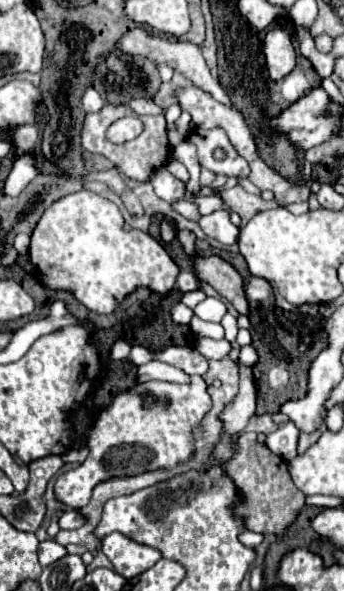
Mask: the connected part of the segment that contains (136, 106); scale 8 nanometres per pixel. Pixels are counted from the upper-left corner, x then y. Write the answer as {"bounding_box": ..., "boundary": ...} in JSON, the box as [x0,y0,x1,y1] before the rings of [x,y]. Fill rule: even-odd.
{"bounding_box":[128,97,164,115],"boundary":[[[136,97],[128,101],[128,107],[136,115],[164,115],[164,109],[152,97]]]}

